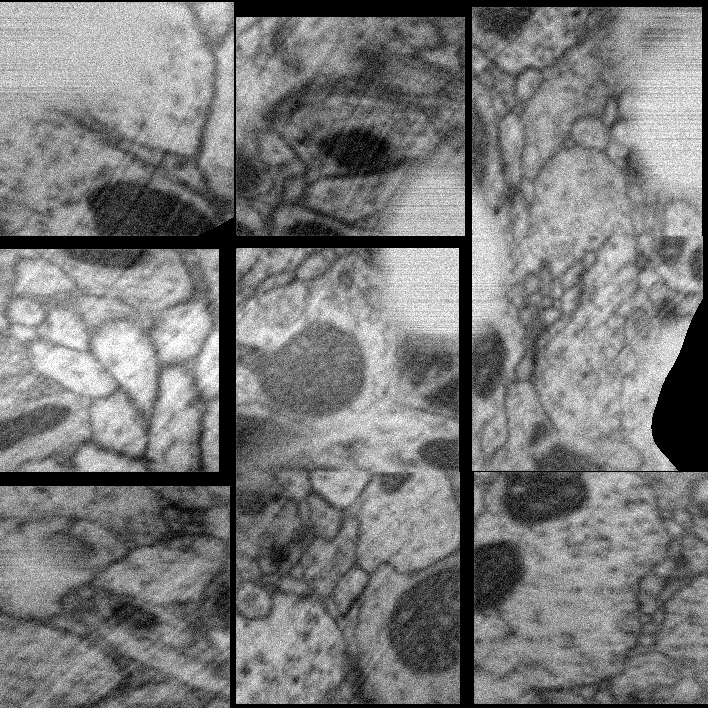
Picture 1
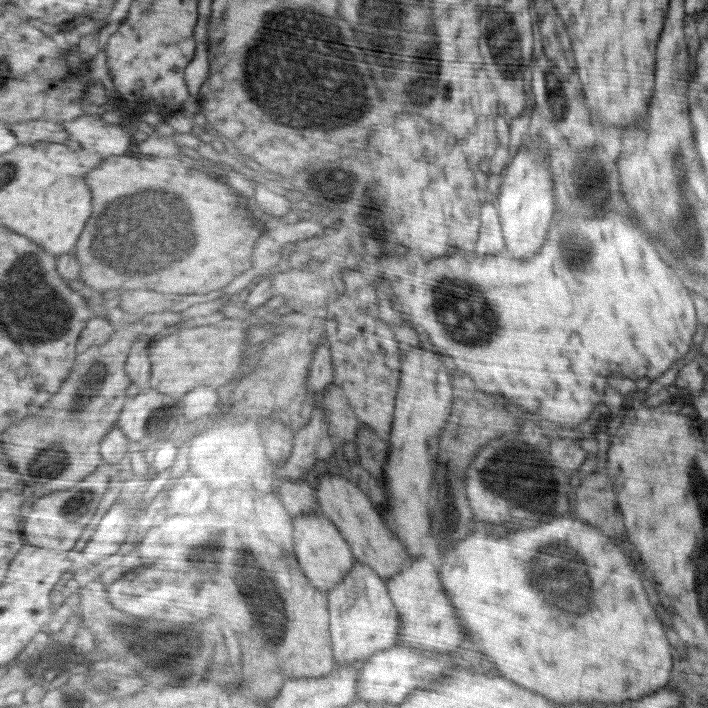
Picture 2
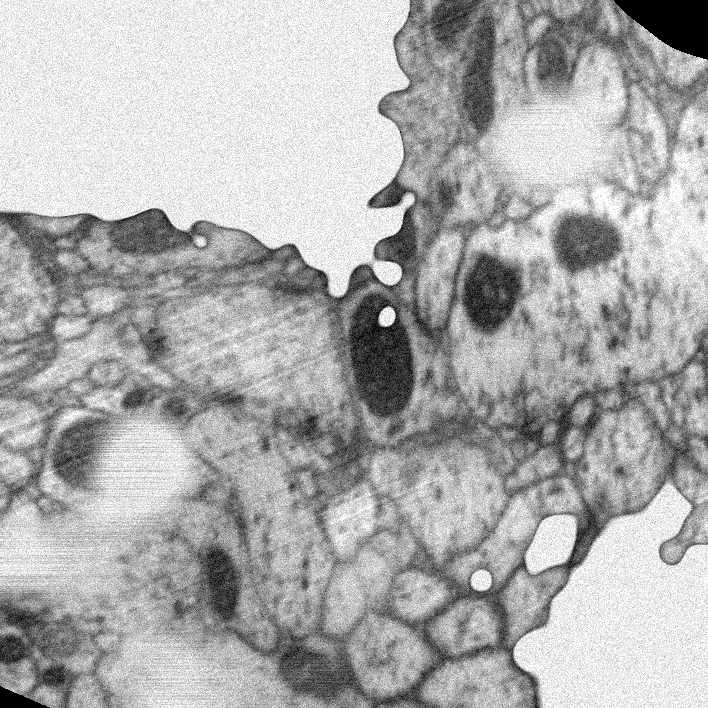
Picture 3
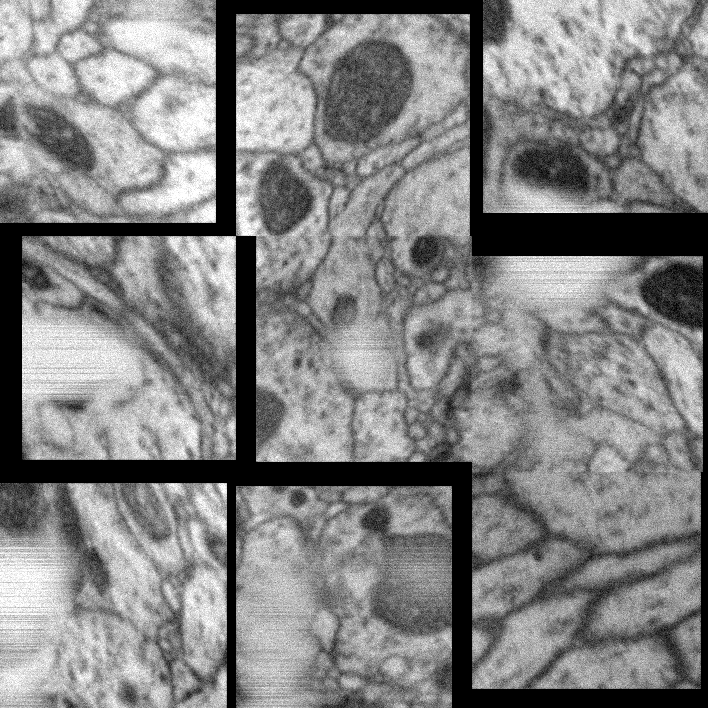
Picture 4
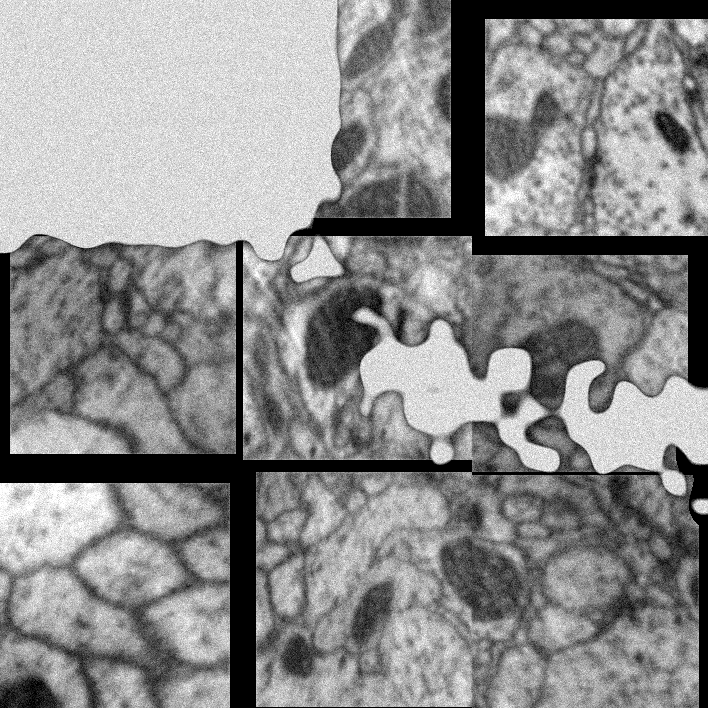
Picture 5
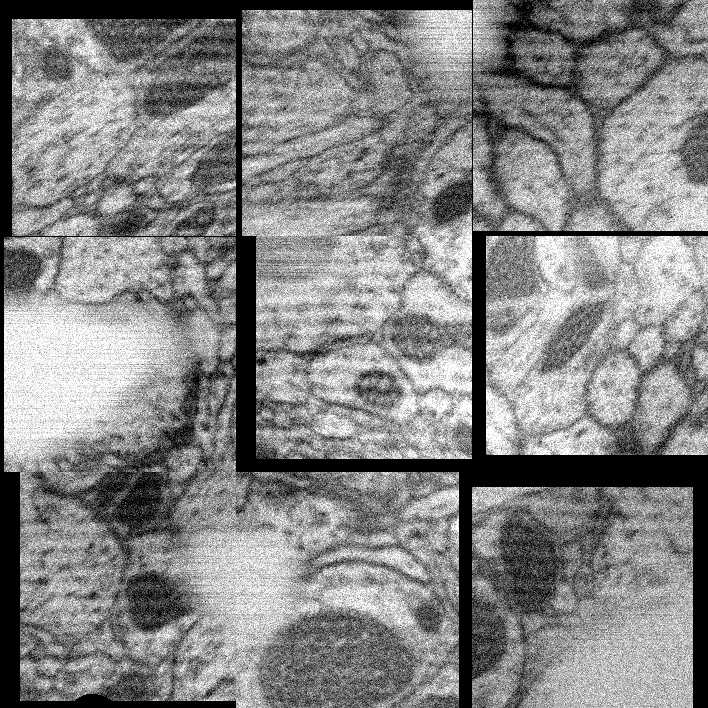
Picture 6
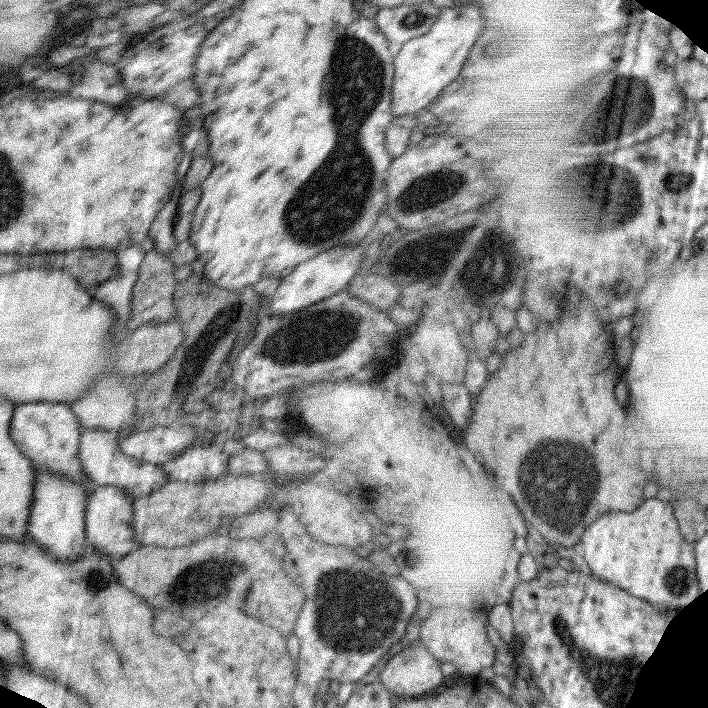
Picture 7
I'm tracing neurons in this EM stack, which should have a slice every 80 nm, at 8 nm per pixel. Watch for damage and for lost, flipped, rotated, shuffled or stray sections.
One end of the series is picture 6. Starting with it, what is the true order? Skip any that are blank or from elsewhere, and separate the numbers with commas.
6, 2, 4, 1, 7, 5, 3

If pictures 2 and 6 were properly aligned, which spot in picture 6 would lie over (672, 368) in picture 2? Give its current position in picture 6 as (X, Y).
(31, 628)

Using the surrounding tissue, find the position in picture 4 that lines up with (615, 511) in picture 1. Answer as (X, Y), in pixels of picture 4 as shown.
(532, 65)

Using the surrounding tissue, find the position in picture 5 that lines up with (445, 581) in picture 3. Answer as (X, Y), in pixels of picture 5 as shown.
(185, 515)

